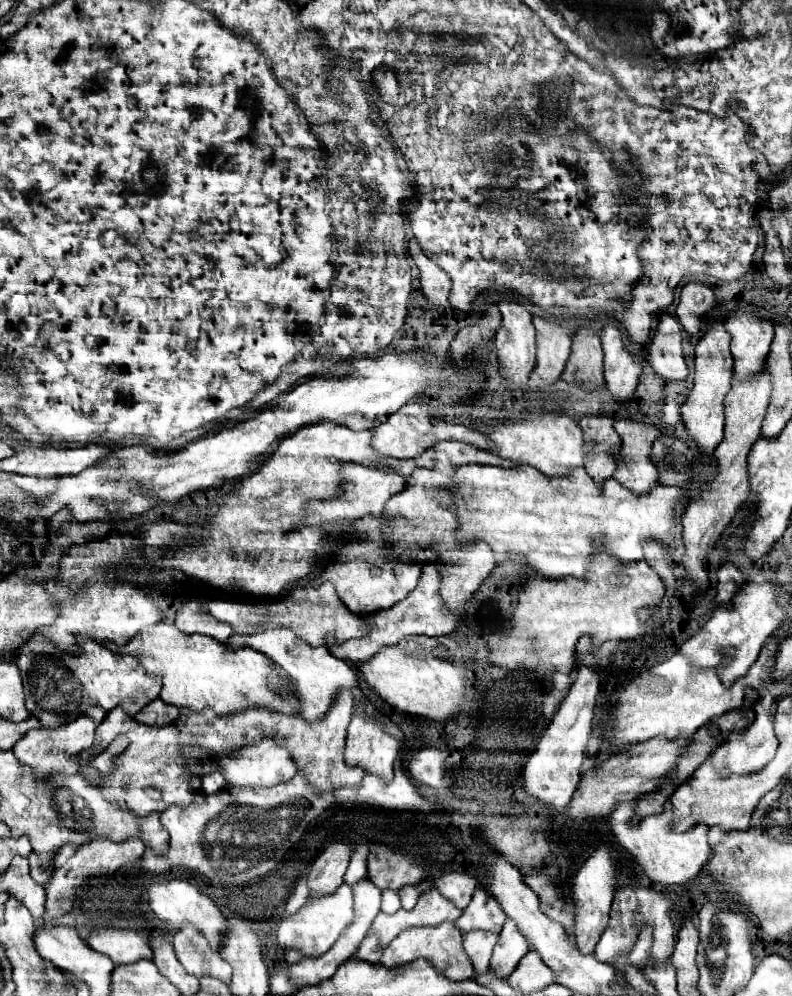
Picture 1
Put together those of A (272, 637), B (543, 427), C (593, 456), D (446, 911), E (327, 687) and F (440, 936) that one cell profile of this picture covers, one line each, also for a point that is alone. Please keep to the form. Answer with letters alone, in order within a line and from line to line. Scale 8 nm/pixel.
A E
B
C
D
F

